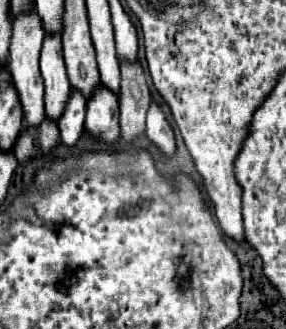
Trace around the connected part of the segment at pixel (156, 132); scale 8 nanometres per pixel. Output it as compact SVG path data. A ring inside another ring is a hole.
M152 99L148 107L146 117L146 135L154 145L158 145L166 155L174 153L174 131L166 119L166 113L160 109L160 105Z

